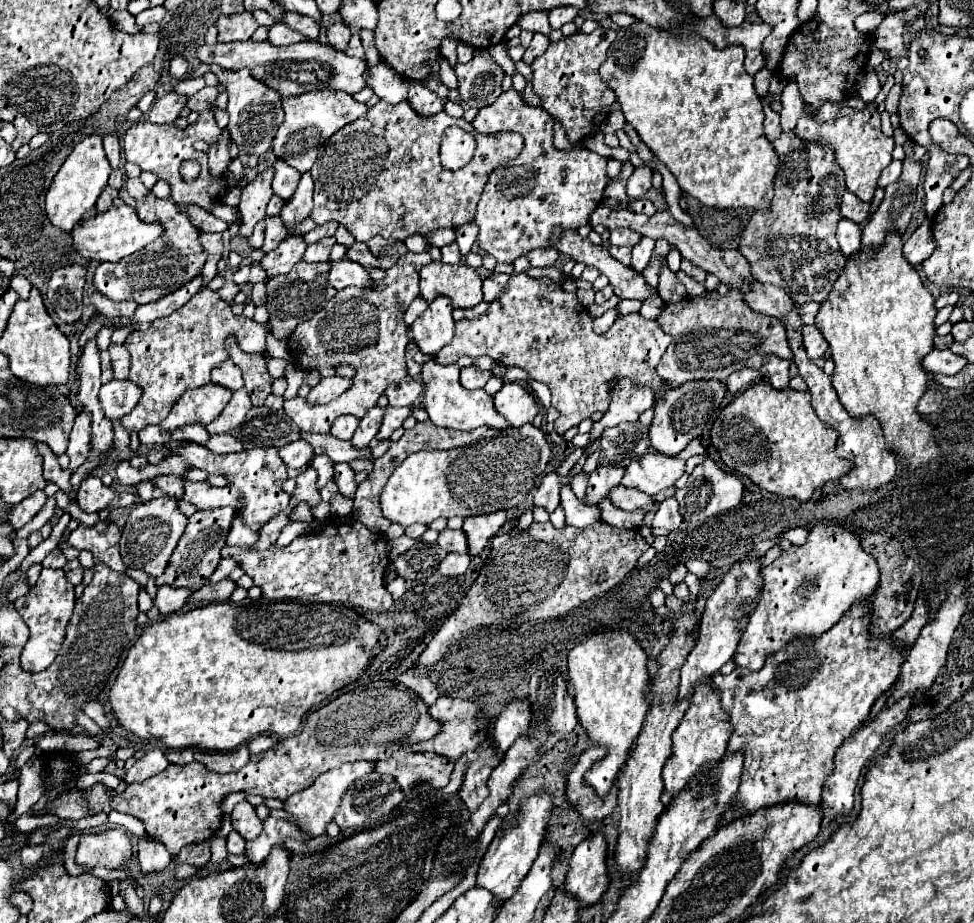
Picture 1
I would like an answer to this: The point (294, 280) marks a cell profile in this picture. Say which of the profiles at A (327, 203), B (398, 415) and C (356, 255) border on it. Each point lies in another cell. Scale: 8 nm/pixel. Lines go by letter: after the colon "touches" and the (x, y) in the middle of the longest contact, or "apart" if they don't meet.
A: apart
B: apart
C: apart

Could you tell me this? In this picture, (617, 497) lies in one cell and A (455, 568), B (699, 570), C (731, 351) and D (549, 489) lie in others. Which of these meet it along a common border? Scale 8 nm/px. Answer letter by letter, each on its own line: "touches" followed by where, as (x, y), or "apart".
A: apart
B: apart
C: apart
D: apart

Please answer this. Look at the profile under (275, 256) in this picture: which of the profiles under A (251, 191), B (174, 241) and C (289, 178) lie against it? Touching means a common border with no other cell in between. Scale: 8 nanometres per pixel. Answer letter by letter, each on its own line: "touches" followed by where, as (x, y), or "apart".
A: apart
B: apart
C: apart

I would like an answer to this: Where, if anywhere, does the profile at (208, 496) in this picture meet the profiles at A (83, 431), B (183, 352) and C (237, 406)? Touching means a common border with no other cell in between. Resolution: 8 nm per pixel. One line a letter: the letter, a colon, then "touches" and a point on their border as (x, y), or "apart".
A: apart
B: apart
C: apart

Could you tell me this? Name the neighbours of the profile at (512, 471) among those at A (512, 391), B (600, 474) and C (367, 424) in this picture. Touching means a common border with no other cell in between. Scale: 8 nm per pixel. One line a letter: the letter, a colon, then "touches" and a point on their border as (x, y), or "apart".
A: touches (521, 425)
B: apart
C: apart

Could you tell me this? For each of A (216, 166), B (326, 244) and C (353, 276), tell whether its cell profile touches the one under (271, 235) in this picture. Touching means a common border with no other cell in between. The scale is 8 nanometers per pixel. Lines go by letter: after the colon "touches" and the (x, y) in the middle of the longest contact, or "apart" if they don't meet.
A: apart
B: apart
C: apart

